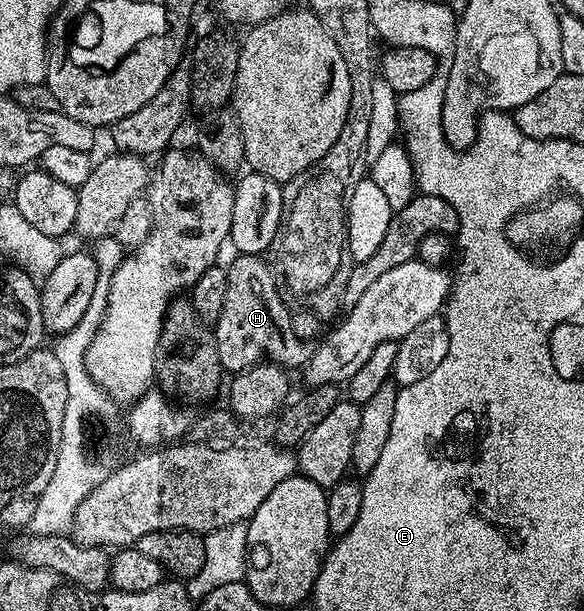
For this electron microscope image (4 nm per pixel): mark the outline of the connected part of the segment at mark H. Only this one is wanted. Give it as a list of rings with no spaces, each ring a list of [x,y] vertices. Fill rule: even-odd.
[[[237,255],[234,260],[227,267],[227,297],[223,297],[223,313],[215,324],[222,368],[236,373],[266,361],[286,369],[304,368],[313,355],[314,344],[295,337],[291,330],[291,311],[285,308],[286,300],[277,290],[273,268],[259,255]]]

